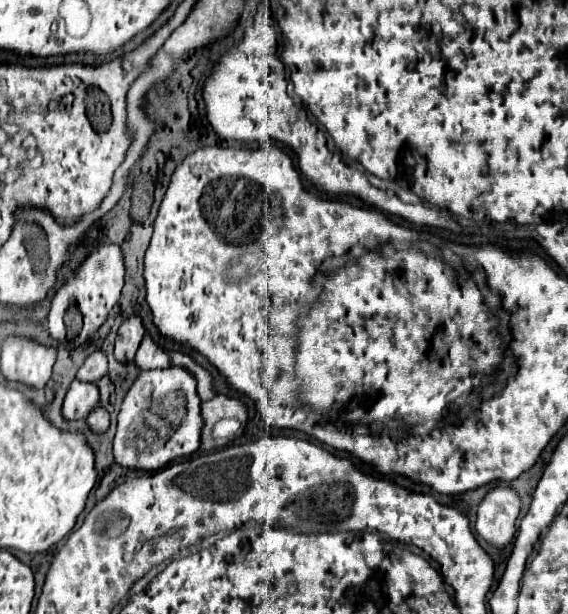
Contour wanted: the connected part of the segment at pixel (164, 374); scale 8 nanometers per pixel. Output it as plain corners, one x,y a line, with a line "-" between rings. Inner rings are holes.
176,365
140,371
118,413
118,431
114,437
116,463
132,469
158,471
170,461
196,453
202,443
204,427
200,407
202,401
196,391
196,379
190,371

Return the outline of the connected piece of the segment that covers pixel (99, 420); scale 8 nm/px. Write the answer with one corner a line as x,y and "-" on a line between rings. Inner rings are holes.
98,403
96,405
96,409
94,411
90,411
90,415
88,415
88,425
92,425
92,429
94,431
98,431
98,433
104,433
106,429
108,429
108,423
110,423
110,415
108,415
108,411
102,407
102,403

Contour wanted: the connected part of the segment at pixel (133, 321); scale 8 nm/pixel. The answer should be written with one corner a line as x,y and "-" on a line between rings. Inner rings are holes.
128,317
122,321
116,337
116,359
118,361
132,361
136,355
136,349
144,337
146,329
140,321
140,317

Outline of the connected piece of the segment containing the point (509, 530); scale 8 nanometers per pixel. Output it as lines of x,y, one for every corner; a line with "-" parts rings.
494,487
486,493
478,507
476,531
482,539
496,547
504,547
516,533
522,499
510,487

